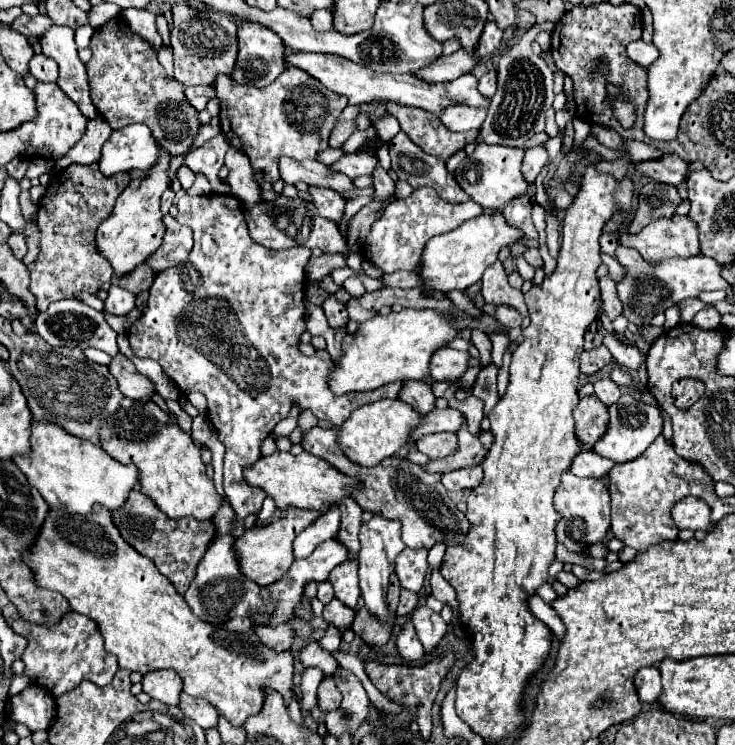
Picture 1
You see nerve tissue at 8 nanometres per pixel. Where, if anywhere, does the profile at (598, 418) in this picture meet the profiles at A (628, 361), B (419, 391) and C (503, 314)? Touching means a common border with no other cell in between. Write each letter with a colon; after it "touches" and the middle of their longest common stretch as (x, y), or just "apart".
A: apart
B: apart
C: apart

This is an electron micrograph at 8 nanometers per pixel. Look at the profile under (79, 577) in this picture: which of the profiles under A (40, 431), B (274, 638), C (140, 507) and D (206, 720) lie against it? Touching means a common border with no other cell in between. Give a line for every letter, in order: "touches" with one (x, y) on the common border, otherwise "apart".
A: touches (77, 512)
B: touches (264, 645)
C: touches (144, 556)
D: touches (204, 700)

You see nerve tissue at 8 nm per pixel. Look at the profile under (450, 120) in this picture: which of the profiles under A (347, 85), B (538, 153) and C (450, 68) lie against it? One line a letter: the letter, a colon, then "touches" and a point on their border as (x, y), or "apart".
A: touches (464, 104)
B: apart
C: apart

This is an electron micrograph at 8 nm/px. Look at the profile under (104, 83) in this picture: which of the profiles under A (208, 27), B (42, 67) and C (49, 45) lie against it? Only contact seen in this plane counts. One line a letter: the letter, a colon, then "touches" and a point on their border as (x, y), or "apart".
A: touches (180, 81)
B: apart
C: touches (89, 91)

